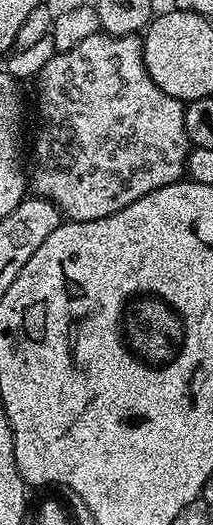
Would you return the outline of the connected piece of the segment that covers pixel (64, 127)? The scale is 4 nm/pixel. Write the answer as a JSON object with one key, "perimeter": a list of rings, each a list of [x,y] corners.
{"perimeter":[[[98,33],[86,37],[68,51],[56,51],[51,60],[46,62],[34,80],[35,95],[39,98],[39,136],[35,139],[35,168],[29,171],[29,187],[40,199],[48,199],[64,220],[80,223],[81,221],[97,221],[101,217],[109,217],[113,213],[121,213],[125,205],[133,205],[133,201],[141,201],[149,193],[161,189],[170,183],[180,182],[187,169],[187,153],[191,150],[191,142],[185,133],[184,100],[169,97],[165,89],[157,89],[153,85],[153,77],[145,69],[143,60],[143,40],[138,34],[108,35]]]}

